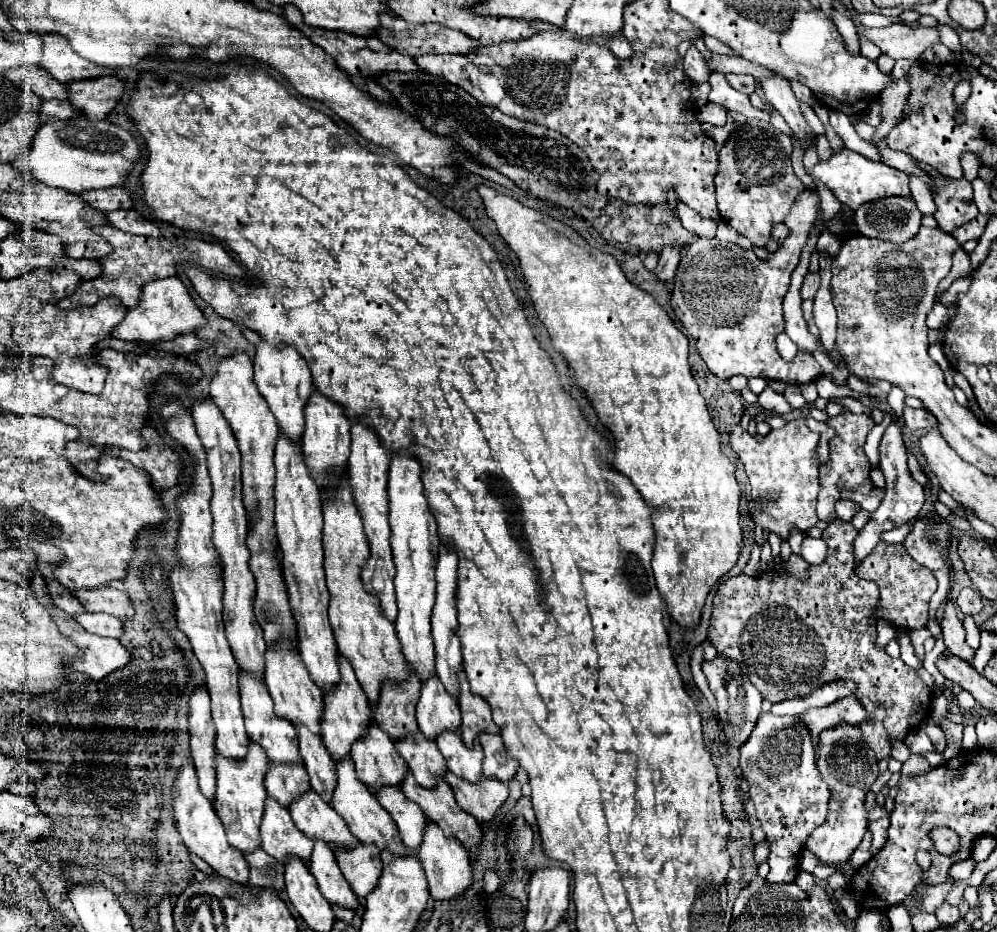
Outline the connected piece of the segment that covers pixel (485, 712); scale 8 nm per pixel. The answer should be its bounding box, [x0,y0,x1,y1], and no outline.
[459,669,499,747]

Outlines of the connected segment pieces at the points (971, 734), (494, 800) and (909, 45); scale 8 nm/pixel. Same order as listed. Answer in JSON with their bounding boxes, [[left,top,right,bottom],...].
[[963,725,977,751],[443,771,509,821],[857,25,939,61]]

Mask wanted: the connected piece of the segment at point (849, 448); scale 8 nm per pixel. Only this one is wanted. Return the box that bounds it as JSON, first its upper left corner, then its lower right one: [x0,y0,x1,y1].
[817,411,873,523]

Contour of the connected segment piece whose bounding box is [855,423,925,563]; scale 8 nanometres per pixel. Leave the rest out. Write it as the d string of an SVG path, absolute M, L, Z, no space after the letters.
M891 423L881 439L881 447L879 447L879 453L881 453L881 461L879 461L879 467L885 475L885 481L887 481L887 493L879 505L879 509L875 513L871 513L871 519L869 523L859 531L857 539L855 539L855 563L859 563L865 555L871 553L871 549L879 543L879 535L883 531L889 531L889 529L895 529L895 527L901 527L905 525L909 519L915 519L925 503L925 491L923 487L911 479L909 475L909 469L907 469L907 449L903 445L903 437L901 437L901 431L895 423Z

